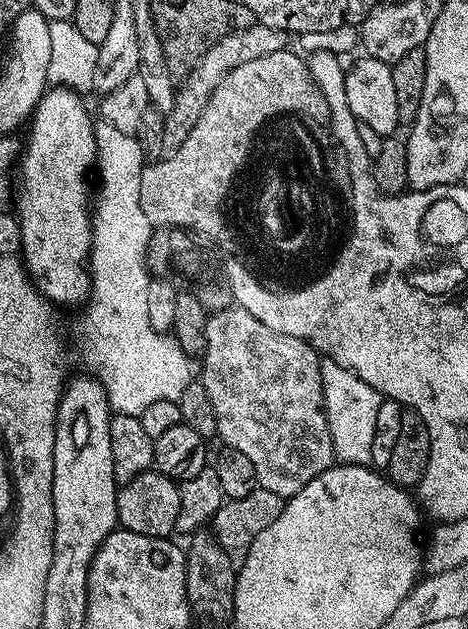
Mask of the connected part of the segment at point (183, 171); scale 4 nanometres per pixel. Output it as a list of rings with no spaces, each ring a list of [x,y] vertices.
[[[290,50],[268,53],[268,57],[256,57],[256,61],[236,65],[236,69],[216,85],[212,97],[208,97],[208,105],[204,105],[204,113],[200,113],[196,125],[192,125],[192,133],[188,133],[184,145],[180,145],[176,153],[143,166],[140,209],[144,209],[151,228],[181,227],[198,237],[207,235],[210,241],[223,238],[219,199],[245,155],[251,132],[271,112],[302,107],[317,137],[329,132],[328,101],[324,101],[324,93],[320,93],[316,81],[312,81],[307,60]]]

